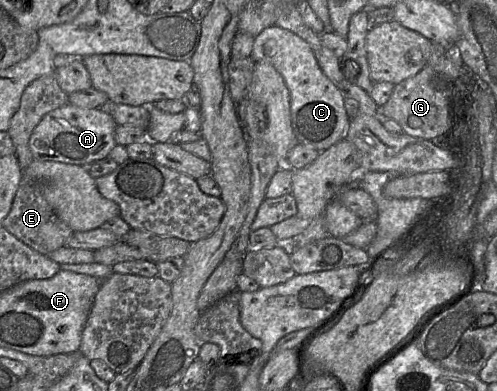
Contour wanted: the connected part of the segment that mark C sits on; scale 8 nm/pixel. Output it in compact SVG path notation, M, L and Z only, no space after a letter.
M276 25L254 38L251 58L271 64L283 77L290 92L290 115L297 143L320 152L346 138L350 120L340 90L323 73L310 45L295 33Z

